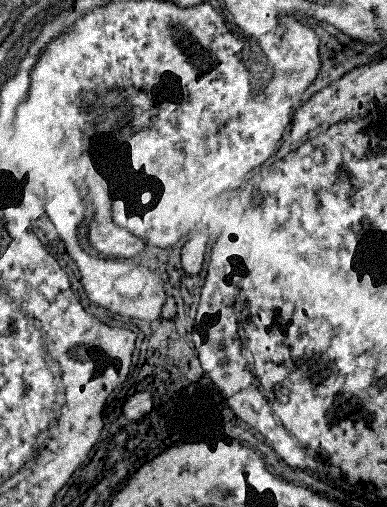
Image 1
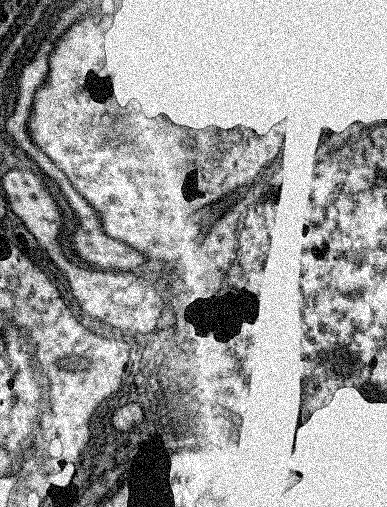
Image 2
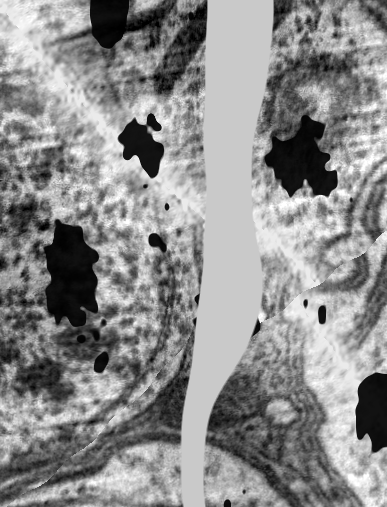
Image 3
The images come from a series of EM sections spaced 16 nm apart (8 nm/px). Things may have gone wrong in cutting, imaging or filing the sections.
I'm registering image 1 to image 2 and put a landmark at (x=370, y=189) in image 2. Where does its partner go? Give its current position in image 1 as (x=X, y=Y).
(x=332, y=186)

